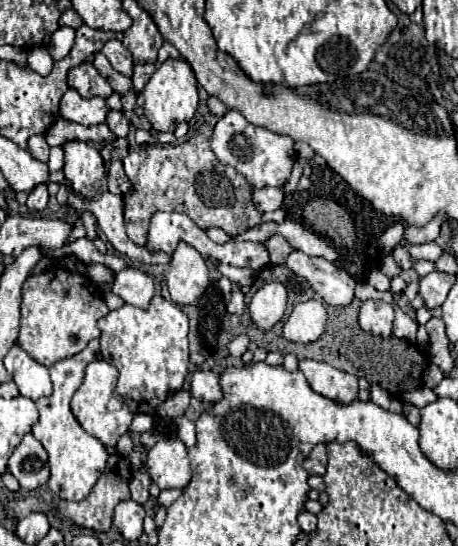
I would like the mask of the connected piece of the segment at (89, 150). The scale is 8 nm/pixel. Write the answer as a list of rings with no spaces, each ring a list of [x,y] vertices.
[[[67,142],[65,150],[65,178],[71,182],[75,194],[91,200],[99,194],[105,176],[105,162],[89,142]]]

